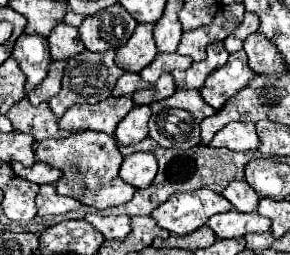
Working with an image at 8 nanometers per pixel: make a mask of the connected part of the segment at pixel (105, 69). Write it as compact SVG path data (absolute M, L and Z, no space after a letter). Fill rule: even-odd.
M106 50L106 52L80 52L76 58L70 58L66 62L66 68L64 68L64 78L62 78L62 90L60 94L52 96L52 100L48 102L52 112L62 118L64 112L74 106L74 104L96 104L104 98L108 98L112 94L112 88L116 84L116 80L124 74L124 70L120 70L116 64L114 64L114 50Z

